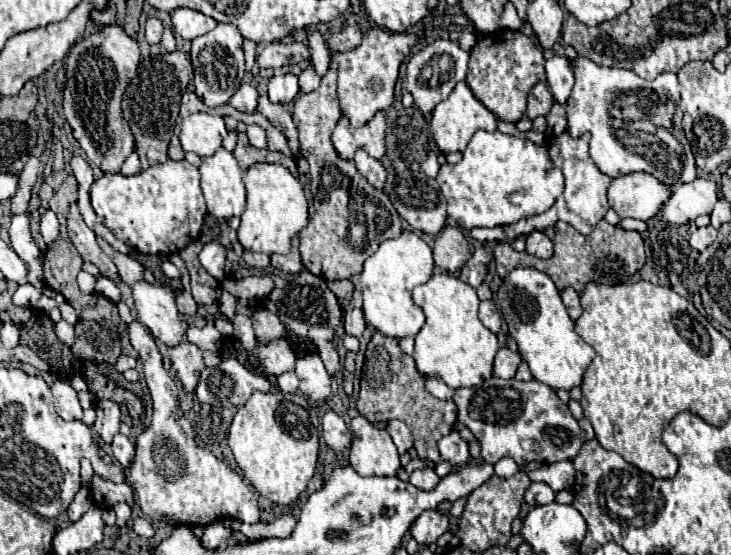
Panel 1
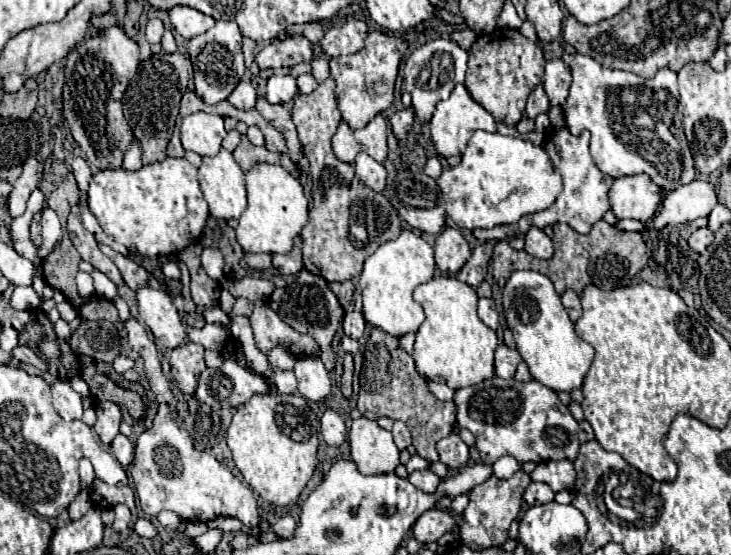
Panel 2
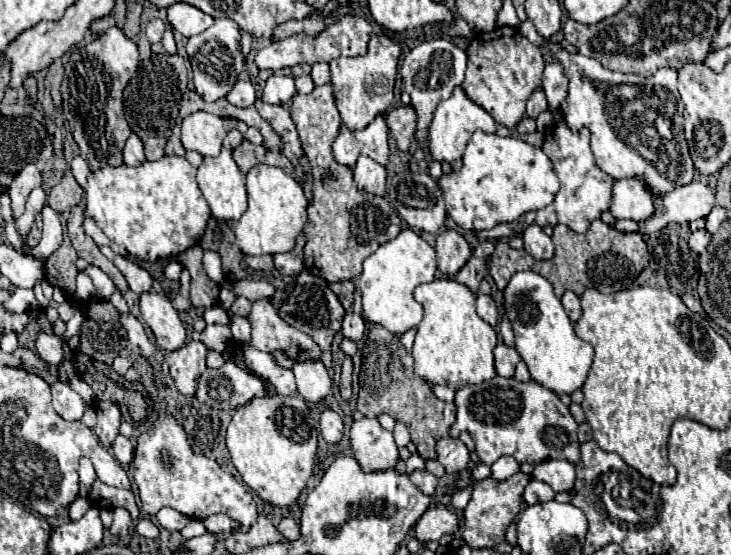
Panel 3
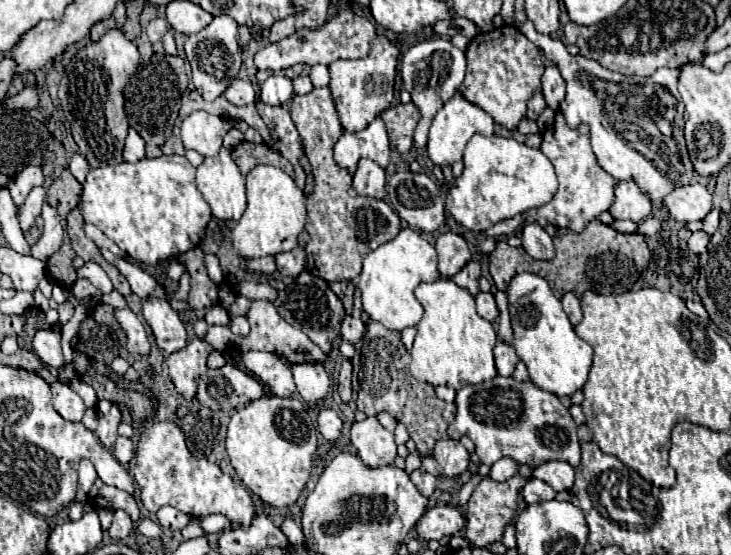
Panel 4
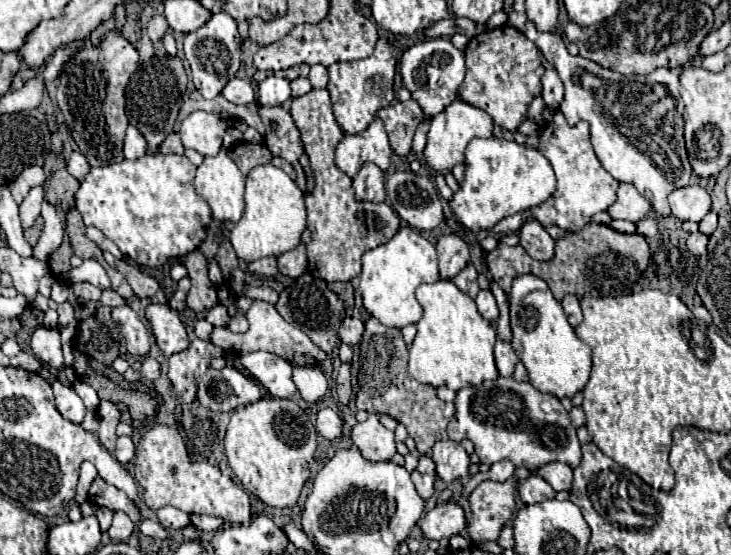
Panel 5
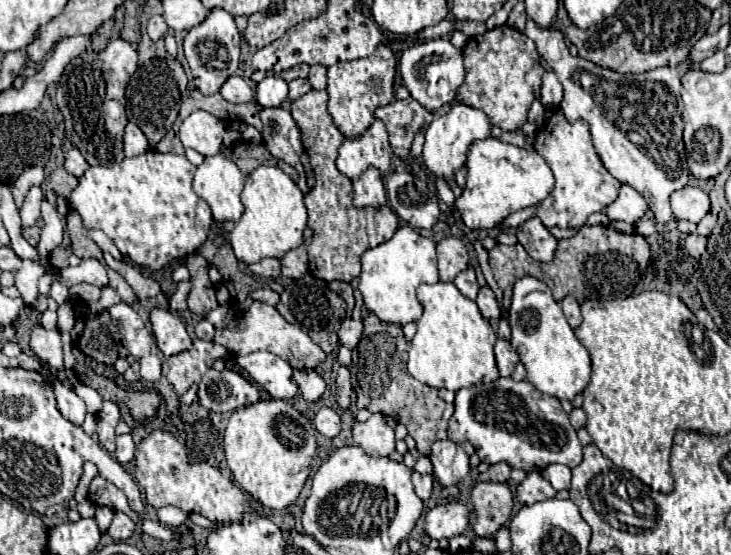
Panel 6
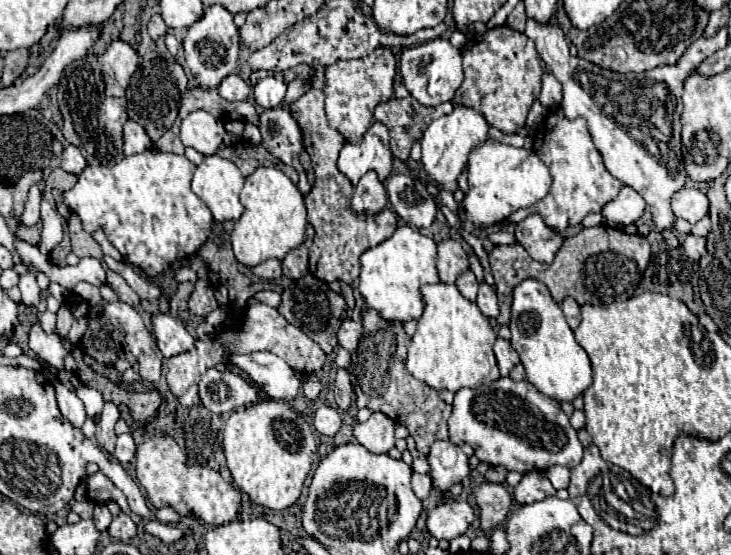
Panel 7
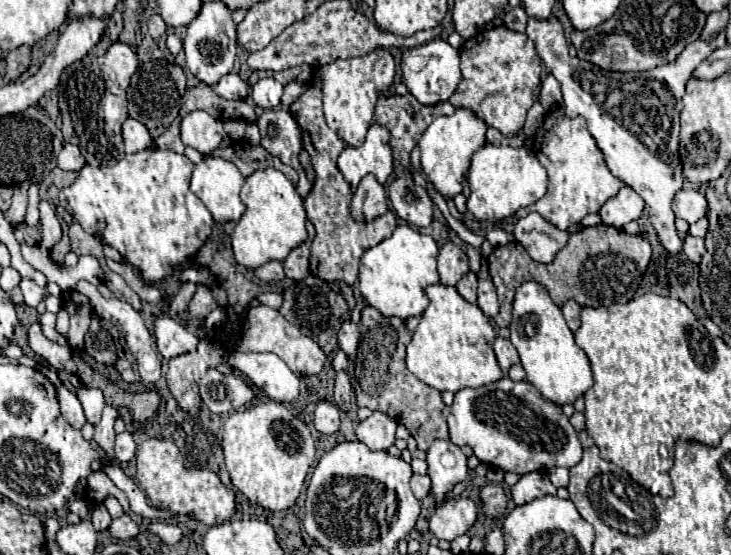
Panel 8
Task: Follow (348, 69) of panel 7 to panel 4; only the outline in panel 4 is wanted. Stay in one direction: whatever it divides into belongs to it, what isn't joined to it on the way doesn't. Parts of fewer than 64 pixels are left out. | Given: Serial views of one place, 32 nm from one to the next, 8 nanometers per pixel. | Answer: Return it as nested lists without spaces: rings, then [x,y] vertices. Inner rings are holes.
[[[378,36],[372,44],[372,52],[360,60],[336,60],[328,66],[330,70],[330,92],[340,118],[340,124],[348,132],[364,130],[376,114],[390,108],[394,102],[394,76],[398,64],[398,48],[386,38]]]

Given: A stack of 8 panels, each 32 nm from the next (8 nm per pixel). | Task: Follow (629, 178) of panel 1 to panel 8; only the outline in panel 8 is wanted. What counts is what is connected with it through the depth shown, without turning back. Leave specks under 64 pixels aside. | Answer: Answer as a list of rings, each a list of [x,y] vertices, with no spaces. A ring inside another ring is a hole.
[[[624,186],[614,198],[602,204],[598,214],[604,224],[614,228],[624,228],[628,222],[638,220],[642,210],[644,210],[644,200],[630,186]]]

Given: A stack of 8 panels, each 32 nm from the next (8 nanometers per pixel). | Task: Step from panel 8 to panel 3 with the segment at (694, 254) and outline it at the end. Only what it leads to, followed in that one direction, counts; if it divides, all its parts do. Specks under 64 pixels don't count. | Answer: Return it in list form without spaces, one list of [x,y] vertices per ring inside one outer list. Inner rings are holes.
[[[696,230],[696,232],[692,232],[692,236],[690,236],[690,240],[688,240],[688,246],[690,246],[690,250],[694,250],[694,252],[704,252],[706,250],[706,246],[710,244],[710,240],[712,240],[712,234],[708,234],[706,230]]]

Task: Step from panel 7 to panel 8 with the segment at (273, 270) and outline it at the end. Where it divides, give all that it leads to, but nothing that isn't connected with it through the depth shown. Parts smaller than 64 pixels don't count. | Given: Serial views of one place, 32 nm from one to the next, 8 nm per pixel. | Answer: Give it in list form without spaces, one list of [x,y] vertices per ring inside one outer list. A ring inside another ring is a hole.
[[[274,260],[274,262],[268,262],[268,264],[260,266],[260,268],[256,268],[254,274],[256,274],[262,282],[280,282],[280,280],[286,278],[284,268],[282,268],[282,262],[276,262],[276,260]]]

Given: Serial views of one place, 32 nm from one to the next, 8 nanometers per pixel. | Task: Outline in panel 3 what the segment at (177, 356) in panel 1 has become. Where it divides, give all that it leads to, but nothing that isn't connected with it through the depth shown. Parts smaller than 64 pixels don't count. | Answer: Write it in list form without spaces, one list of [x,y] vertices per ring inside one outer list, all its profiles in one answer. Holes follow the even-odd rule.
[[[192,340],[180,350],[168,354],[166,362],[170,366],[170,376],[182,396],[196,394],[198,378],[206,370],[206,354],[208,348],[198,340]]]

